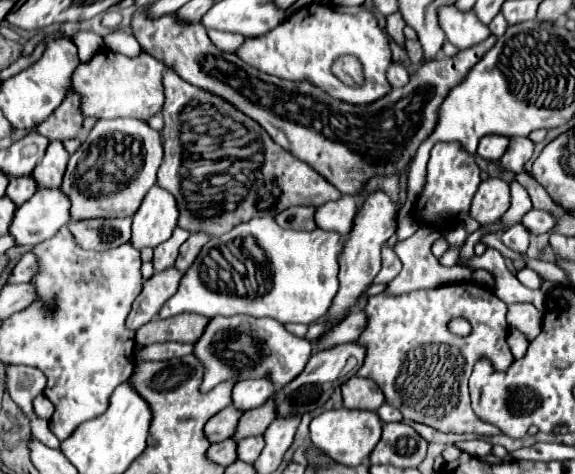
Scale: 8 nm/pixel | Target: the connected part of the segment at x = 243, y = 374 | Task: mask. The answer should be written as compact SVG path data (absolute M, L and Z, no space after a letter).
M234 315L234 317L214 317L200 341L196 341L194 355L204 363L206 375L202 381L202 391L210 391L214 385L232 379L258 379L270 373L274 385L280 389L288 385L294 377L304 371L308 357L312 355L312 343L288 333L278 321L262 317L248 317L248 315Z

